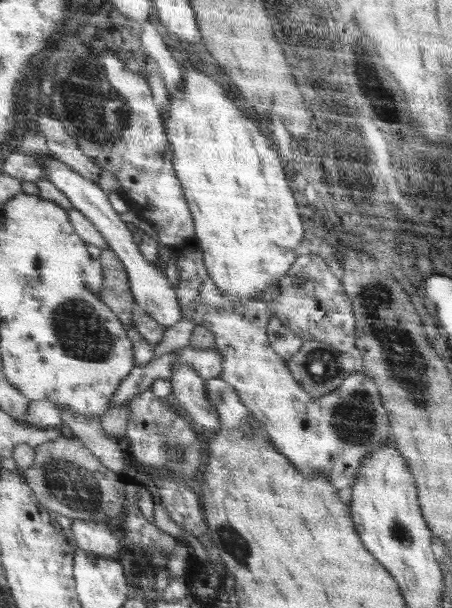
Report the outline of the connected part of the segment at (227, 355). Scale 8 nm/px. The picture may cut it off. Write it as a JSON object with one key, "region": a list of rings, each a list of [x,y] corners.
{"region":[[[189,239],[183,244],[175,244],[167,252],[165,274],[179,298],[183,317],[190,317],[195,326],[200,325],[214,335],[213,348],[222,357],[221,373],[218,377],[239,394],[243,405],[250,409],[250,414],[267,433],[271,443],[278,451],[285,454],[289,461],[292,461],[297,470],[305,475],[323,474],[323,477],[327,477],[335,489],[352,488],[364,457],[379,449],[383,444],[394,442],[391,439],[388,413],[381,403],[382,396],[377,384],[359,364],[356,372],[352,372],[345,378],[341,386],[333,392],[313,398],[292,376],[287,359],[281,357],[281,354],[271,346],[267,330],[271,318],[267,316],[266,296],[257,296],[246,302],[234,302],[221,295],[221,291],[209,277],[204,265],[204,251],[196,239]]]}

